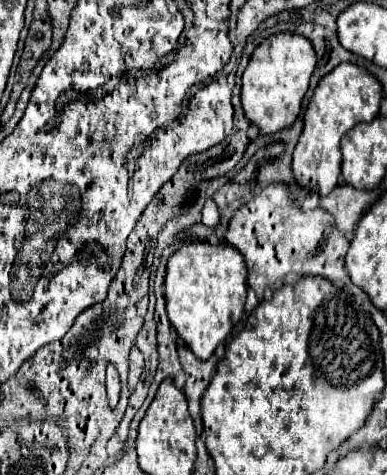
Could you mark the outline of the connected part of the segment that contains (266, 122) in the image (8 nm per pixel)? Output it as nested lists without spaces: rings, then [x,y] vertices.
[[[277,33],[265,39],[249,59],[243,73],[241,105],[245,117],[259,127],[261,133],[271,135],[285,127],[291,127],[299,115],[301,101],[309,89],[309,79],[315,69],[317,57],[313,45],[305,37],[295,33]]]

